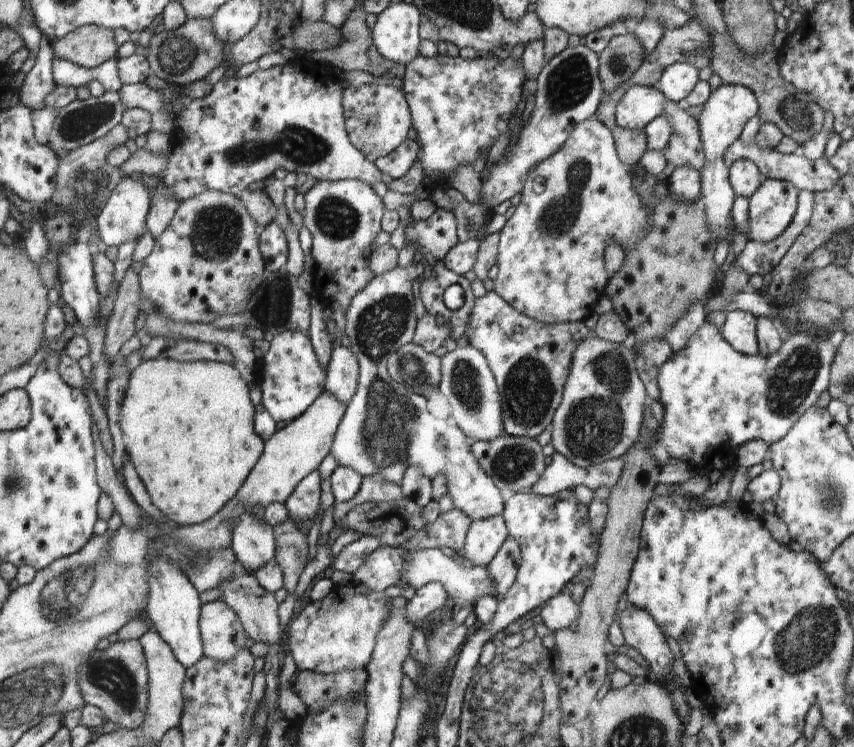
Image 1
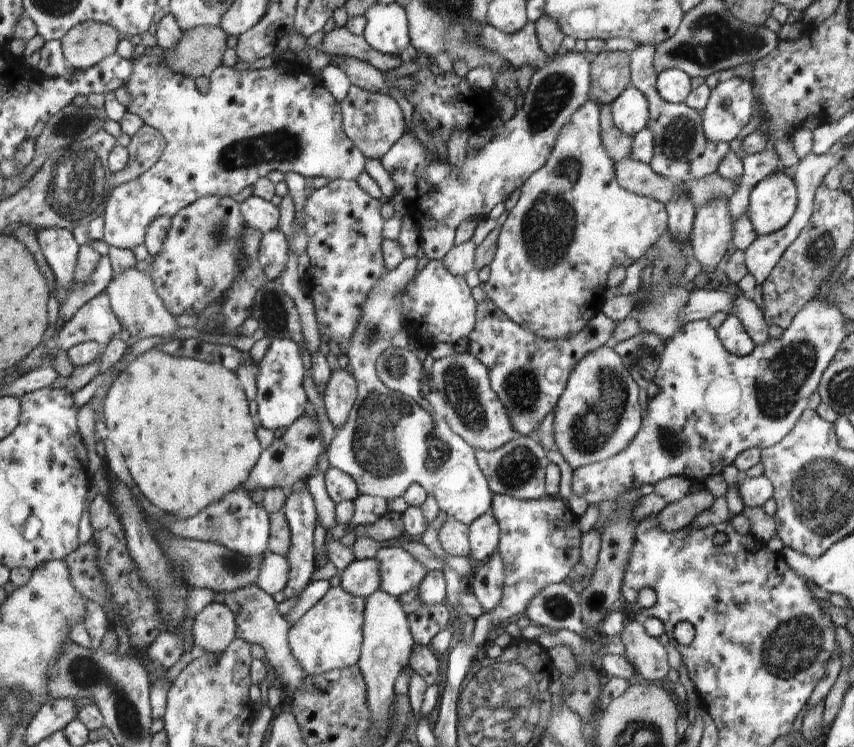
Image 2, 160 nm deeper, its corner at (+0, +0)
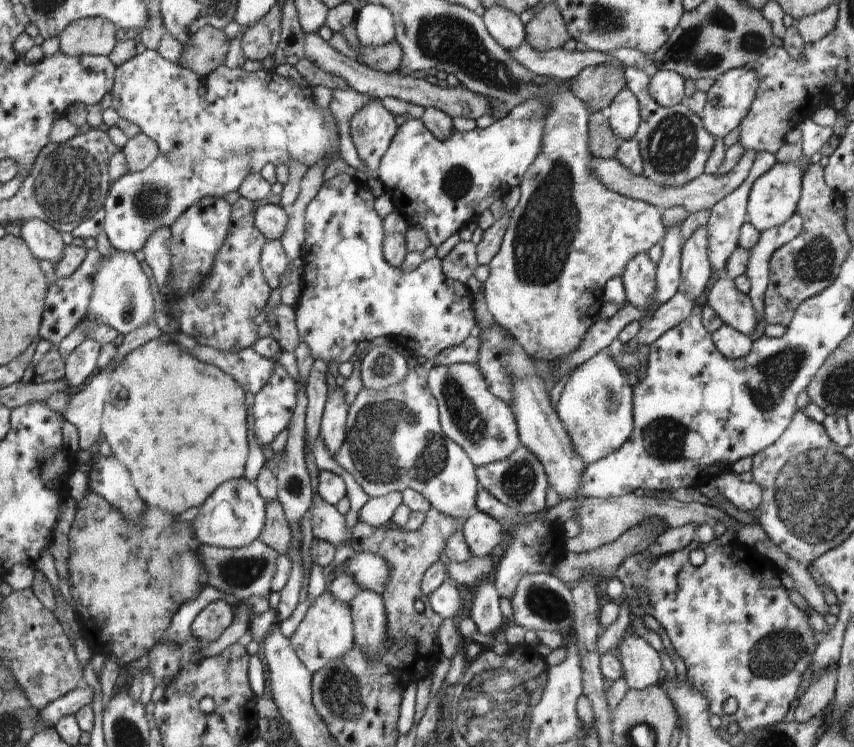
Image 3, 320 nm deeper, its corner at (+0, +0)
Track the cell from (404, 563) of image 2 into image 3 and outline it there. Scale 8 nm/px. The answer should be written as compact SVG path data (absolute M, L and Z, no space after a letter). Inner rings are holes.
M370 551L356 552L346 561L345 573L349 574L359 588L381 595L385 591L385 584L389 579L387 562Z

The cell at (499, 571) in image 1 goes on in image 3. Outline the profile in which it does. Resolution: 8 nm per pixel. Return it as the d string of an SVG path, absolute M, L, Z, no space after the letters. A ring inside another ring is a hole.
M492 578L474 587L476 594L469 617L474 620L480 634L495 635L503 626L503 615L498 603L501 596L492 583Z

